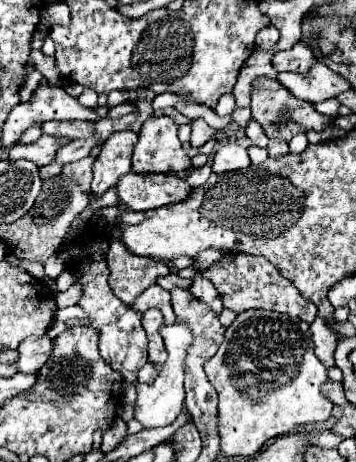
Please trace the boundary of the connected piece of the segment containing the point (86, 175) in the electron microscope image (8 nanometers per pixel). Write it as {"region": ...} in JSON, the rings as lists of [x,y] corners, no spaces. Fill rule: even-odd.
{"region":[[[84,157],[84,159],[80,159],[80,161],[76,161],[76,163],[68,163],[68,165],[64,165],[64,169],[62,169],[62,175],[68,179],[68,177],[72,177],[72,179],[76,179],[82,187],[84,187],[84,191],[88,191],[90,193],[90,181],[92,181],[92,163],[94,163],[94,157]]]}

